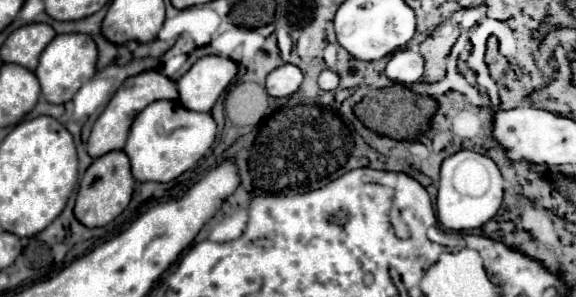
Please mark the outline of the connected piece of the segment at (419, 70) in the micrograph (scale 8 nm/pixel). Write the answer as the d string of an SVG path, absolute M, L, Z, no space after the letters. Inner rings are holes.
M416 48L394 52L386 66L386 76L392 82L400 84L412 84L420 80L422 74L424 74L424 56Z

